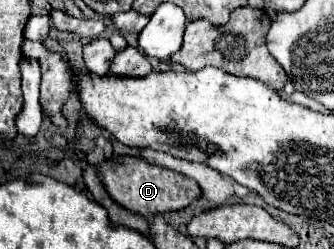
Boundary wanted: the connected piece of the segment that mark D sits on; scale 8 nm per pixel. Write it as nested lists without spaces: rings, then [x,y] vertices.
[[[122,156],[116,160],[104,160],[98,164],[98,174],[102,184],[106,186],[108,194],[124,208],[130,212],[150,216],[150,214],[164,214],[172,210],[186,208],[192,200],[202,196],[202,188],[198,186],[196,180],[174,172],[170,168],[150,164],[144,158],[132,158],[132,156]]]

